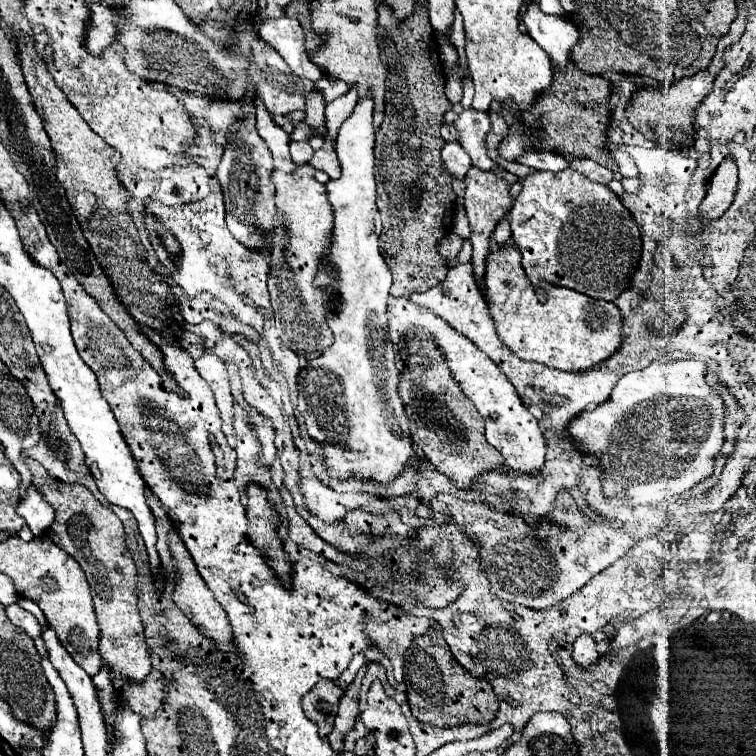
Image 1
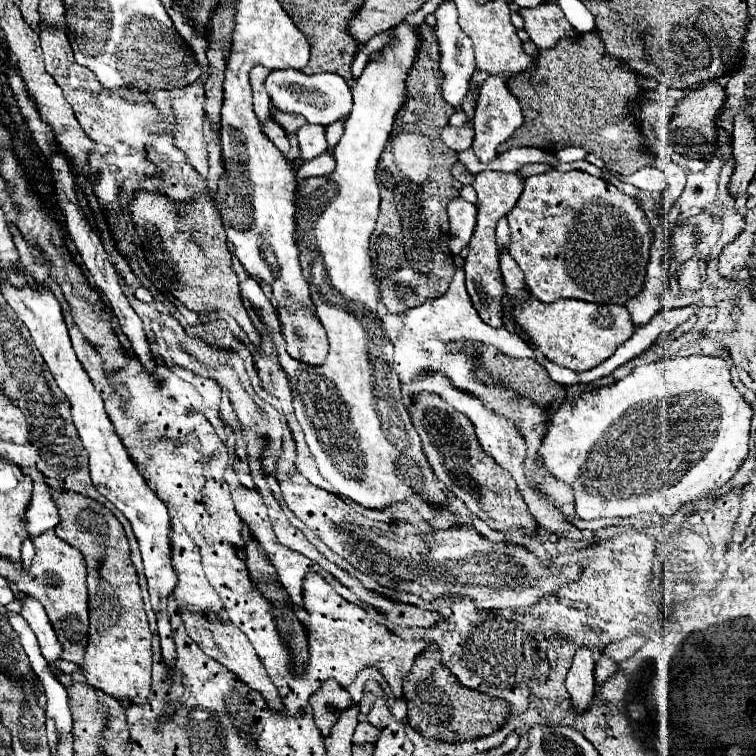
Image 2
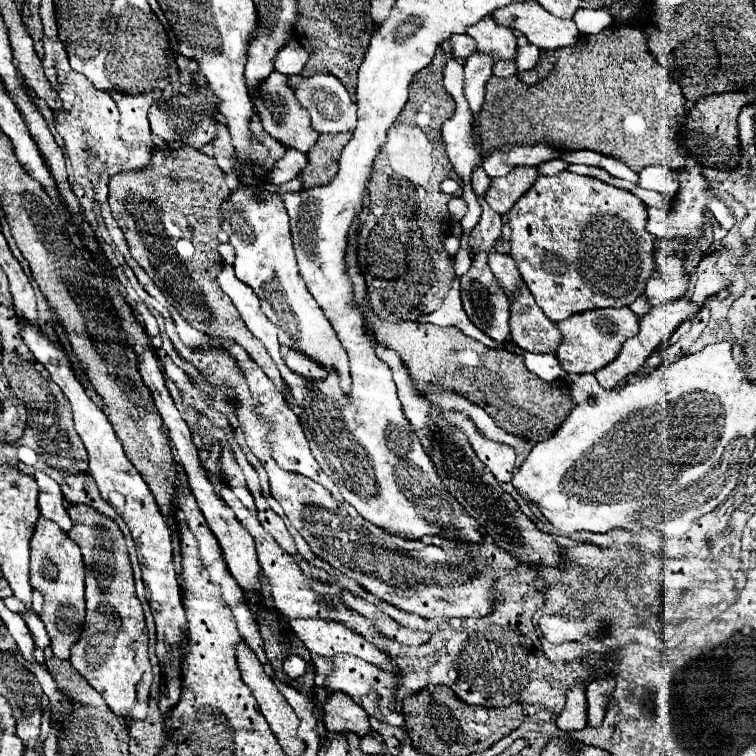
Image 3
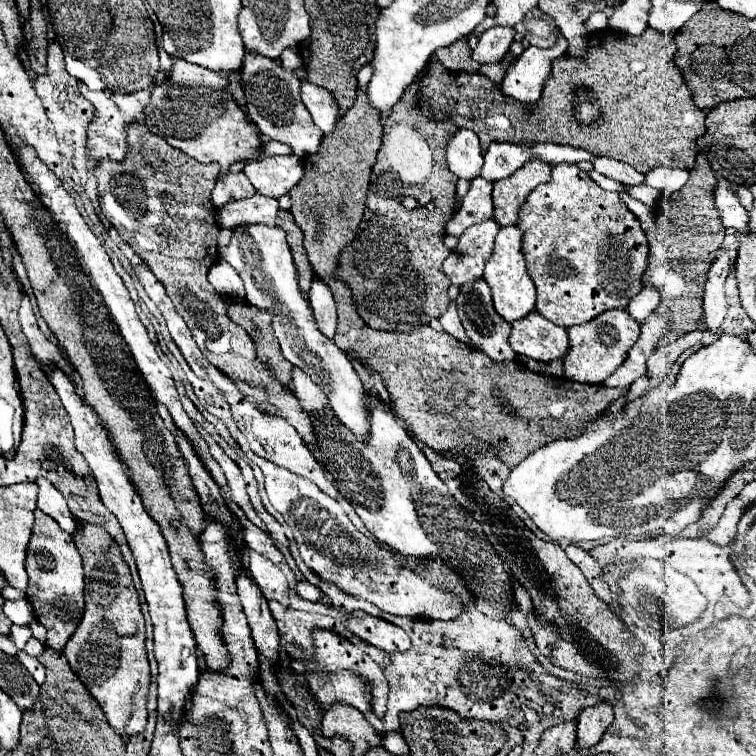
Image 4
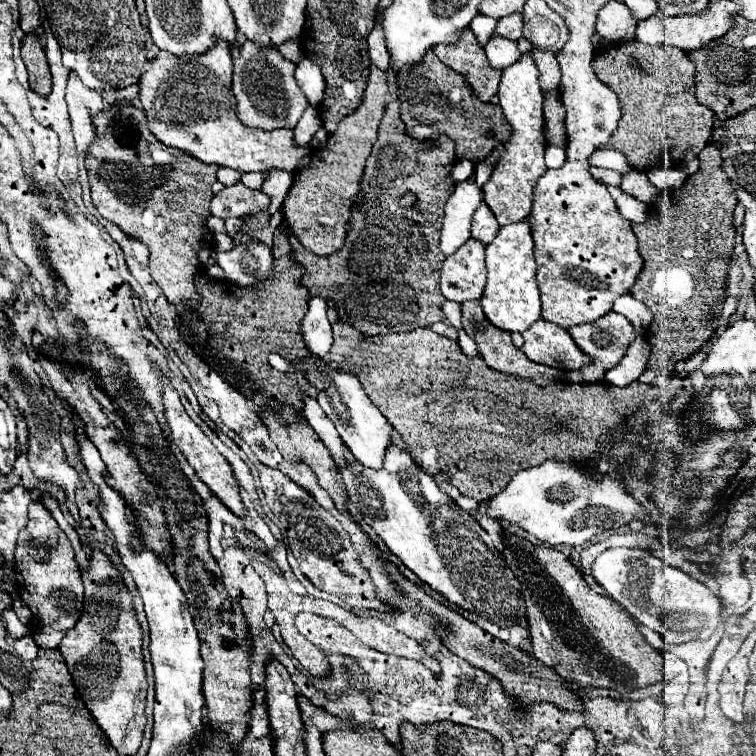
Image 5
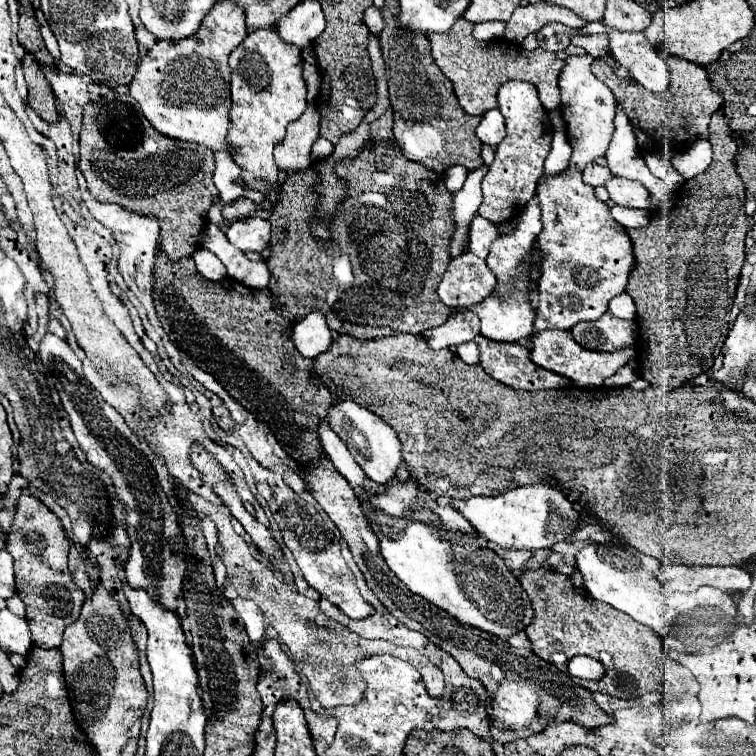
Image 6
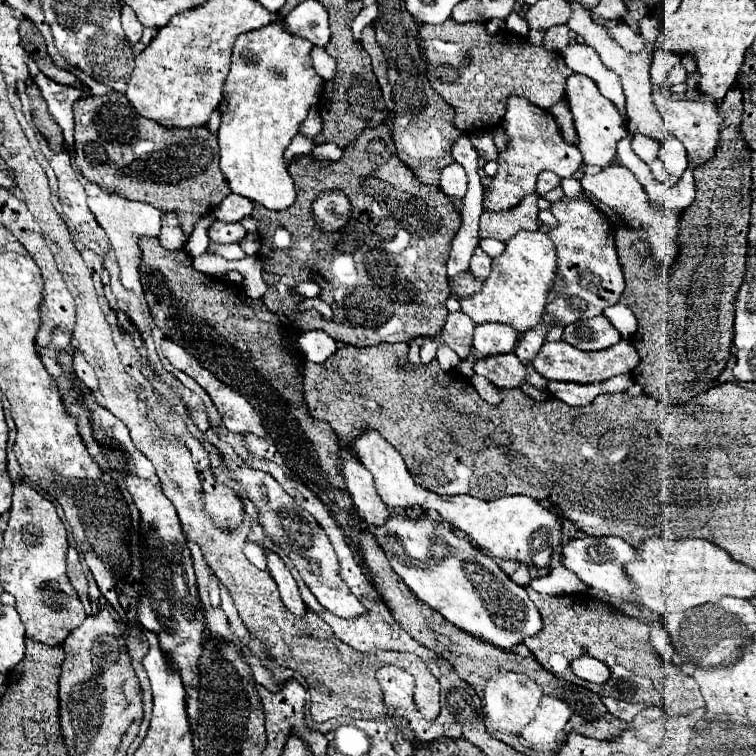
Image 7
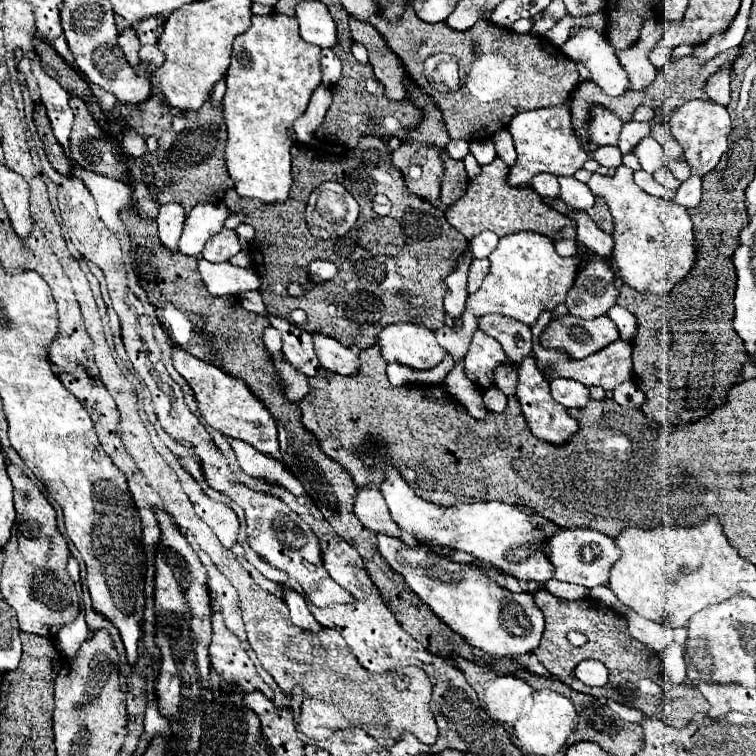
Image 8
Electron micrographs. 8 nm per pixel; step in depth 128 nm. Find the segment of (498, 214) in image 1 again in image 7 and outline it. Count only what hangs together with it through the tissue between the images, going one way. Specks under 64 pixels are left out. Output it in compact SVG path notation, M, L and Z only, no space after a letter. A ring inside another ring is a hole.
M510 96L506 100L506 114L502 126L508 136L508 146L498 154L498 172L490 178L490 188L484 192L484 210L506 212L520 204L520 200L536 190L536 178L544 170L554 170L560 178L570 178L582 164L580 150L566 144L548 110L532 106L532 102ZM514 352L504 356L488 356L488 360L476 360L474 372L488 378L498 388L520 388L520 384L528 382L536 388L548 388L550 380L544 380L532 364L524 364Z

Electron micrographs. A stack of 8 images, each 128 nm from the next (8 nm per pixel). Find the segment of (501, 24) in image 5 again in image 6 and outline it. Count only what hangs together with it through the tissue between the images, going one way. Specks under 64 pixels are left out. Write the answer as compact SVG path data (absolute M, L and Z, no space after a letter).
M540 2L540 4L528 4L528 6L518 6L516 12L510 16L510 20L506 22L506 30L504 36L514 42L520 44L528 34L536 32L542 24L546 22L562 22L570 28L580 28L586 22L580 20L574 12L548 4L548 2Z

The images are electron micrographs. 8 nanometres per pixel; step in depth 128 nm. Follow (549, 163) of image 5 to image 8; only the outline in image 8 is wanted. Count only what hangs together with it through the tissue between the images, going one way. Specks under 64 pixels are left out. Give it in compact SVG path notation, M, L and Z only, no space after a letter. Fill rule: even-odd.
M538 174L538 176L532 180L532 188L534 188L538 194L558 194L558 192L560 192L558 178L552 176L552 174ZM480 232L476 238L472 238L474 258L488 258L490 252L494 252L498 244L498 236L492 232Z

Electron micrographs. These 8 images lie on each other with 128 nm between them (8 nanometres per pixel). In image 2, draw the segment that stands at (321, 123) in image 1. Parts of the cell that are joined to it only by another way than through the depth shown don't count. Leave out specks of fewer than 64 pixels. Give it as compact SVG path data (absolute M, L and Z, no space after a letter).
M304 124L298 132L298 142L300 142L300 158L310 160L324 152L328 148L326 142L326 126L322 124Z

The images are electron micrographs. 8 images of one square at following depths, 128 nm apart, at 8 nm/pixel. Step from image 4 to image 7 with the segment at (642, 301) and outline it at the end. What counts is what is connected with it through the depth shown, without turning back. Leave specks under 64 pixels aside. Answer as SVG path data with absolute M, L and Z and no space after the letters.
M614 304L604 310L604 316L616 326L616 330L622 334L622 338L630 338L636 332L636 316L632 308L626 304Z

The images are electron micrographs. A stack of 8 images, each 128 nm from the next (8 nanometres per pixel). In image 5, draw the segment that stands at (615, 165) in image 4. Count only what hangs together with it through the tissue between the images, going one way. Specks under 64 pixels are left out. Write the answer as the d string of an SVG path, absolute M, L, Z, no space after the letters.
M638 170L628 172L628 174L622 174L620 189L646 204L652 204L658 196L658 188L652 186L648 182L646 174L642 174Z

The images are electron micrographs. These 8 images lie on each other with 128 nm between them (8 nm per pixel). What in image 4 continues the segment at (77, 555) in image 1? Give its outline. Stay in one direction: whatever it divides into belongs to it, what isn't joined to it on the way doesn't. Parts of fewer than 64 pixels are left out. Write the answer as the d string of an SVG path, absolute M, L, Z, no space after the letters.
M82 524L74 534L86 574L86 610L80 626L68 640L64 656L72 670L92 692L106 712L108 724L120 736L134 736L146 728L146 694L150 684L150 664L146 658L144 616L130 578L130 568L122 558L118 542L100 524Z

